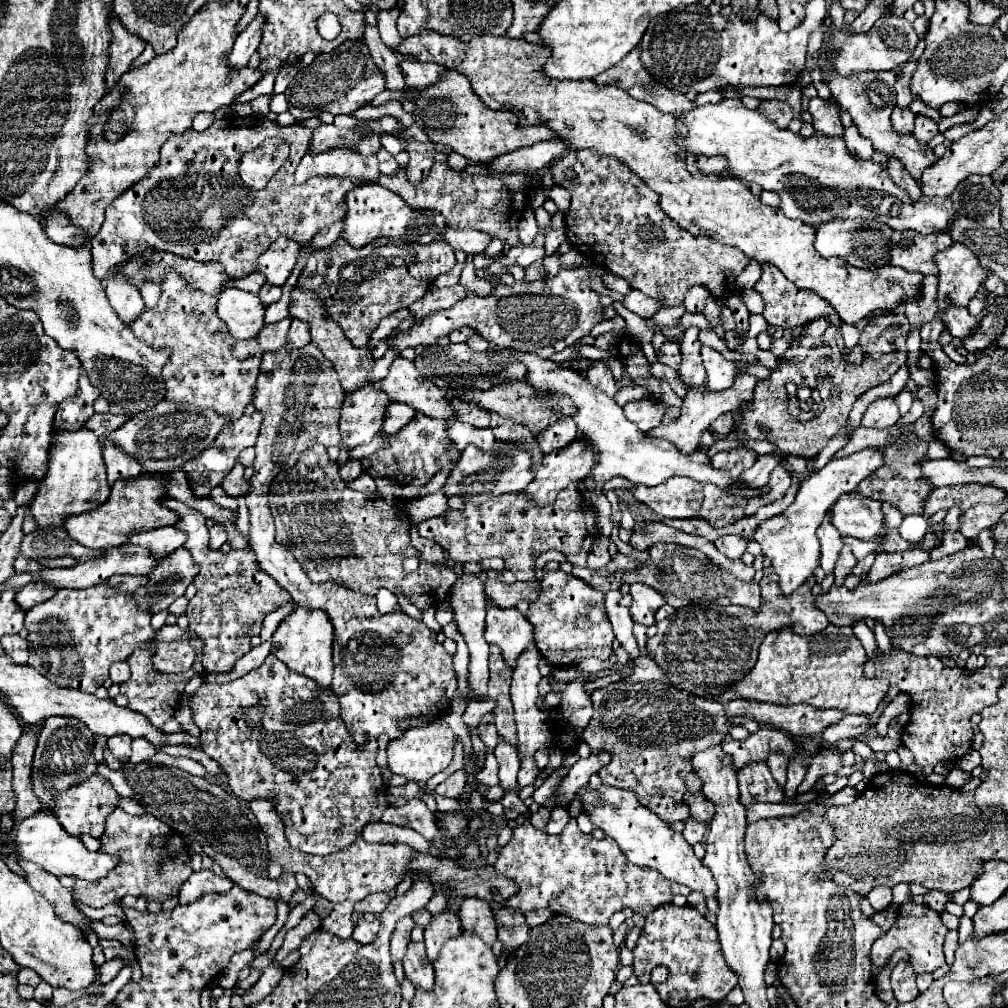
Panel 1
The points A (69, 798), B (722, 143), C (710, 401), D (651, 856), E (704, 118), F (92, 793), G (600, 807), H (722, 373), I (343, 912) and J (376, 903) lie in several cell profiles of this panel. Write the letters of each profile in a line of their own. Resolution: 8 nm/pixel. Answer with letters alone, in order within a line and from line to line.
A F
B E
C
D G
H
I
J

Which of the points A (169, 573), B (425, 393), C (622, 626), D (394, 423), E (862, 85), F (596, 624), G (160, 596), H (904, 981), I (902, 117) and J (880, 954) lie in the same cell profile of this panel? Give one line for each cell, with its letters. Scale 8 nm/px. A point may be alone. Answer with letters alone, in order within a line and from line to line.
A G
B
C
D
E
F
H
I
J

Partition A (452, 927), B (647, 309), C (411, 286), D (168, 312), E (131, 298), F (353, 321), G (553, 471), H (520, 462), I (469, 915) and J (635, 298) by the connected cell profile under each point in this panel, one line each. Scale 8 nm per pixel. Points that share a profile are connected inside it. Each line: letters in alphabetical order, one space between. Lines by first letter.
A
B J
C F
D
E
G
H
I

